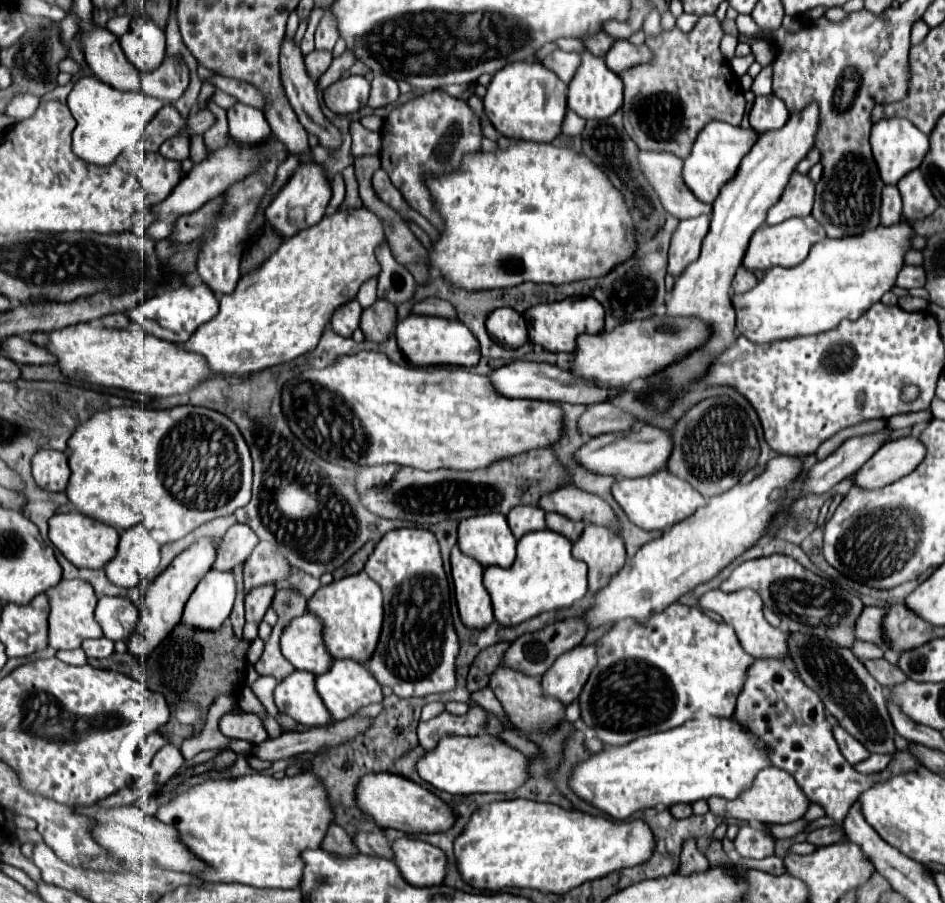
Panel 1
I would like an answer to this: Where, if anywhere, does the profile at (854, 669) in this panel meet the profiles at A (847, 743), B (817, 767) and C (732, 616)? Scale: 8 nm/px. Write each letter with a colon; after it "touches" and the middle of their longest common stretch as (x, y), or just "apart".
A: touches (854, 738)
B: touches (807, 685)
C: touches (788, 646)

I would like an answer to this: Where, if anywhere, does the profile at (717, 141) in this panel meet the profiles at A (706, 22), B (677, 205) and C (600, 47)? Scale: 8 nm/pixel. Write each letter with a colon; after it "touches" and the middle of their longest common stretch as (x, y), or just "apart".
A: touches (705, 126)
B: touches (689, 188)
C: apart

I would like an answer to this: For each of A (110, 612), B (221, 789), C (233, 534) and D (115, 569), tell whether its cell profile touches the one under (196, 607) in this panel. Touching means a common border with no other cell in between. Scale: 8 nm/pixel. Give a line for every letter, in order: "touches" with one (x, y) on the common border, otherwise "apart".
A: apart
B: apart
C: touches (221, 571)
D: apart

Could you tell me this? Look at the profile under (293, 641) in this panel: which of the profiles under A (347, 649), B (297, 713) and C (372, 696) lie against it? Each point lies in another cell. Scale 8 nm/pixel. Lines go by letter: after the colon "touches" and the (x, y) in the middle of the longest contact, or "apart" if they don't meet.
A: touches (322, 632)
B: touches (308, 671)
C: touches (327, 669)

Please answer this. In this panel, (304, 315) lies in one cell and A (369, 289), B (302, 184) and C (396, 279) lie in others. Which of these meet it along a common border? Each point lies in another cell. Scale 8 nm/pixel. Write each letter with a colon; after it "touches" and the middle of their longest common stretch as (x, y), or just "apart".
A: touches (362, 284)
B: touches (305, 228)
C: touches (377, 259)

